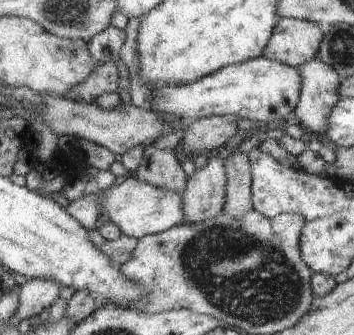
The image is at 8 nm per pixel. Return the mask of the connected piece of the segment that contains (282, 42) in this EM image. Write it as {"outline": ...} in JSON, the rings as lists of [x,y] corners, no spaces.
{"outline":[[[278,19],[261,57],[292,68],[299,67],[316,56],[323,31],[324,27],[310,21]]]}

